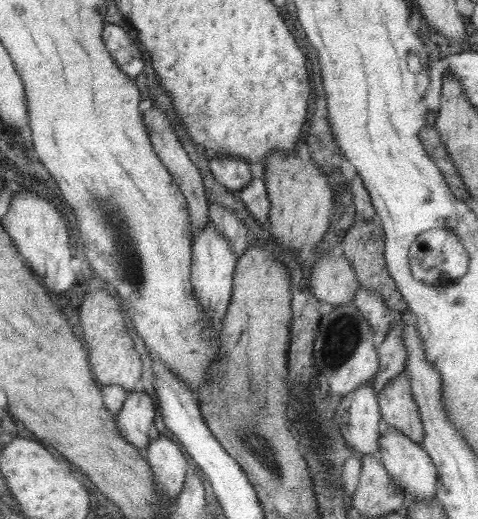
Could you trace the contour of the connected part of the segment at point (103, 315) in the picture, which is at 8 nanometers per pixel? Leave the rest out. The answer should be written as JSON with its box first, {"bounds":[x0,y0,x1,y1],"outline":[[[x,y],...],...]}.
{"bounds":[77,288,141,392],"outline":[[[105,288],[88,289],[81,305],[77,308],[79,309],[77,327],[81,327],[81,335],[83,335],[81,340],[87,352],[93,379],[97,379],[99,385],[116,385],[126,392],[131,392],[139,381],[141,364],[139,355],[133,350],[131,337],[127,334],[125,317],[121,313],[120,304],[118,299],[109,294]]]}

